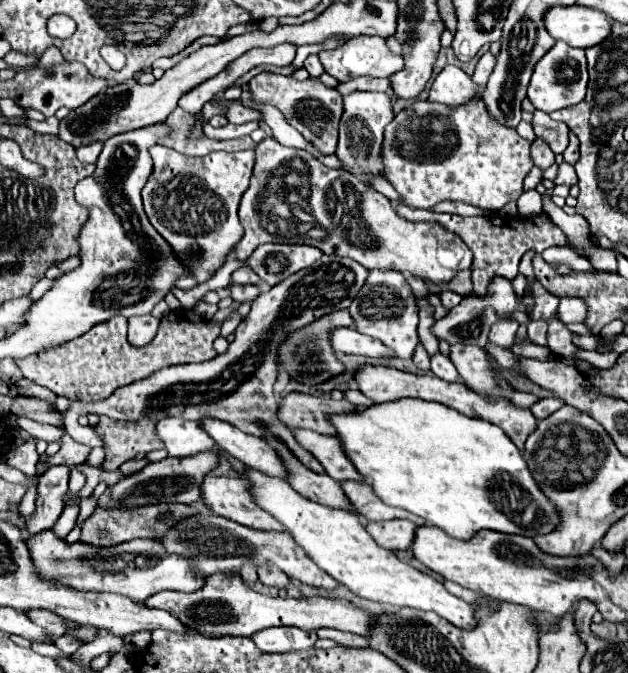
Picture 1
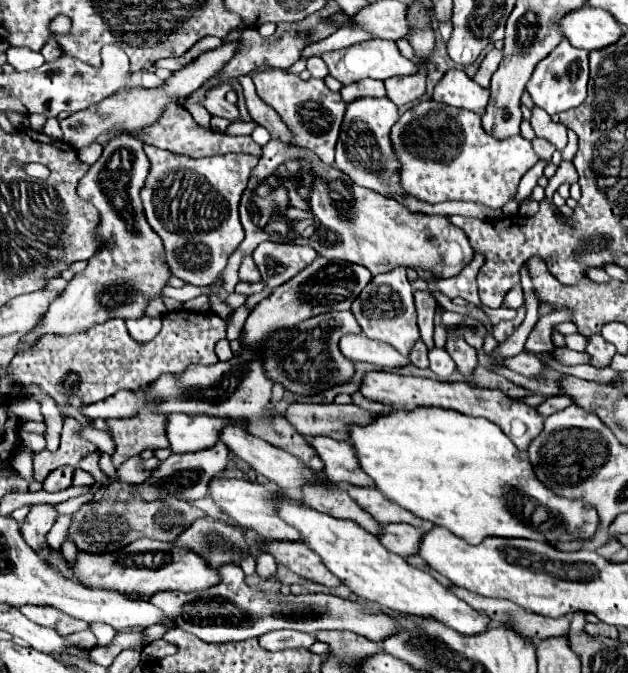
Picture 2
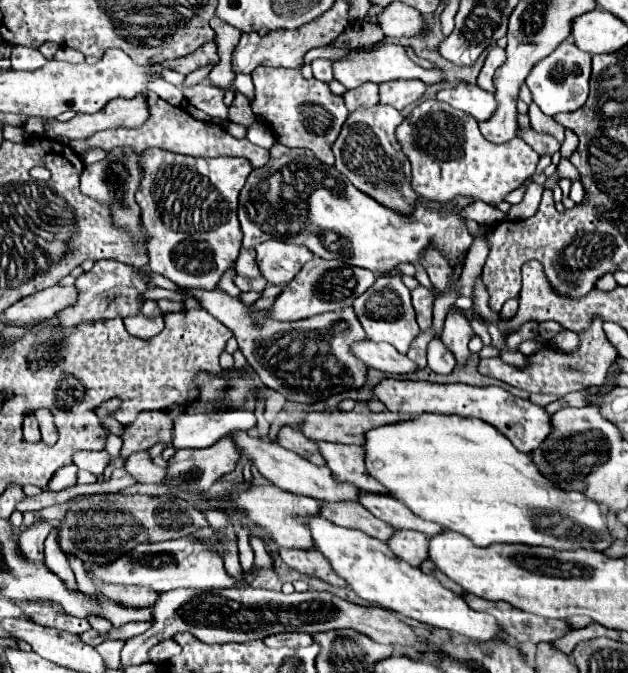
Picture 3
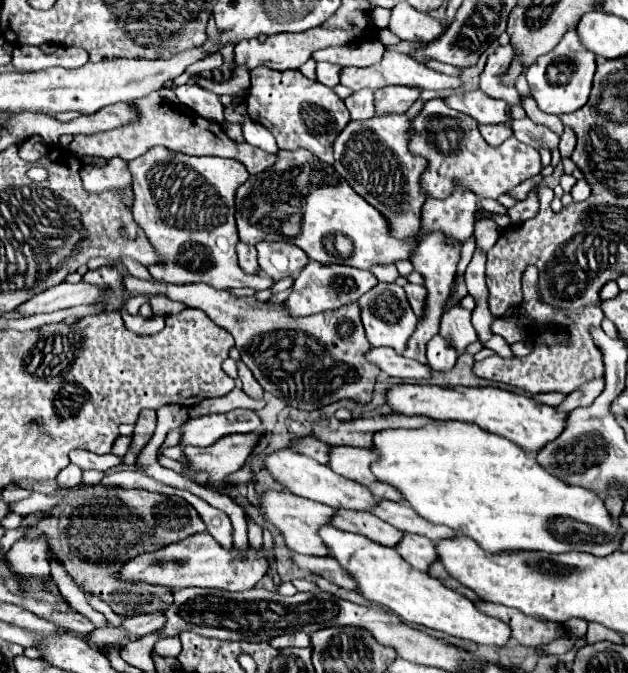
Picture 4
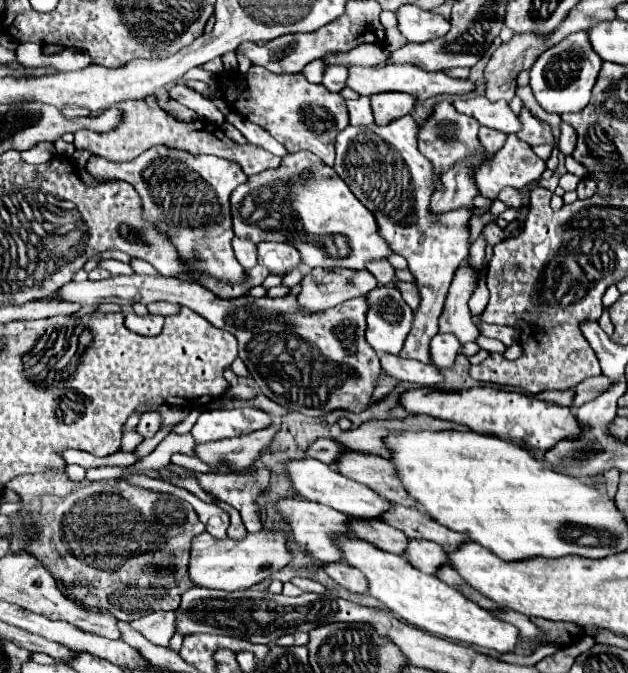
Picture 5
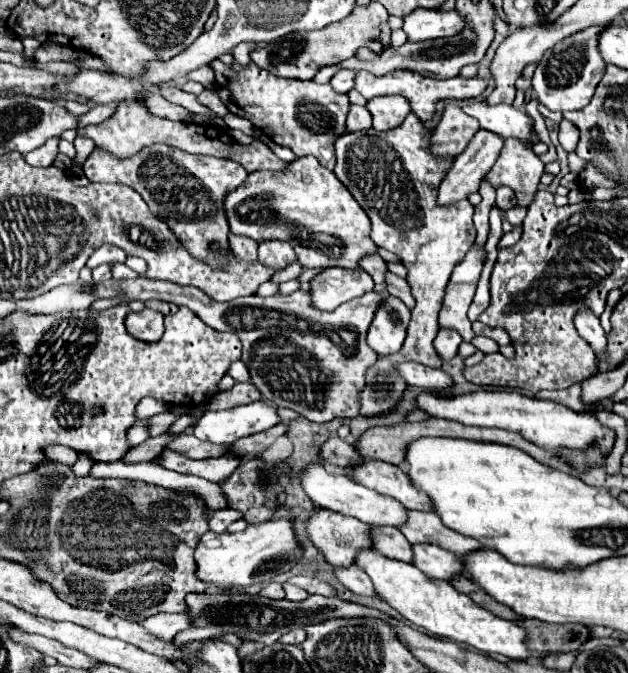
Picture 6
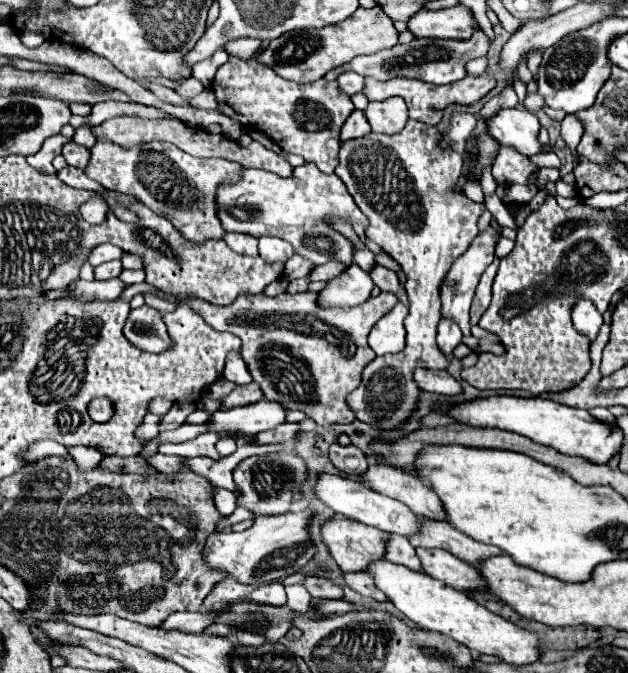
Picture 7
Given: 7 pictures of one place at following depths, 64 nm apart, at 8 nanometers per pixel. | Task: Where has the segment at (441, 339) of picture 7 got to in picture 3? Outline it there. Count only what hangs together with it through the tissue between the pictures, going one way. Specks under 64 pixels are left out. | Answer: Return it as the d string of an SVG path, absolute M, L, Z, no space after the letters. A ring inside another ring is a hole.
M438 338L428 344L428 368L432 368L436 374L450 374L456 368L452 352Z

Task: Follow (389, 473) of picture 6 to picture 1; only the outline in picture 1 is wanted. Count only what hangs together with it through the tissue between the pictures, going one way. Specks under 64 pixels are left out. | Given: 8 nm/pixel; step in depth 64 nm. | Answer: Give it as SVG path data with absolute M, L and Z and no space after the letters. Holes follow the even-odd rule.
M294 428L292 434L296 436L296 442L306 448L326 470L328 476L332 476L338 482L344 480L364 480L356 468L352 466L352 462L348 462L340 440L336 440L334 436L324 436L324 434L316 434L312 430L306 428Z

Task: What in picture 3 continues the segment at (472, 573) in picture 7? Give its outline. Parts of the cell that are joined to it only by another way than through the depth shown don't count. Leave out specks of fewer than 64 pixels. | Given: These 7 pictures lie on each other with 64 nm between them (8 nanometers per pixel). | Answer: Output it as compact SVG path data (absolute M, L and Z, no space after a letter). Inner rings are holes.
M394 530L392 540L386 542L388 548L412 566L420 566L428 558L428 536L416 530Z

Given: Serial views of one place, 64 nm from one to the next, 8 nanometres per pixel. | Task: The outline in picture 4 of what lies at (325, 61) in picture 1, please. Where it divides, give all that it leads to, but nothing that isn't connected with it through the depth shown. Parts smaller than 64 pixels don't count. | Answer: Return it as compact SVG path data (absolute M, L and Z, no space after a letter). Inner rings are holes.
M388 46L382 60L374 66L368 68L356 68L356 66L346 66L340 70L340 84L348 86L350 90L360 90L360 88L382 88L388 84L404 84L404 86L420 86L420 88L430 88L430 90L440 90L440 88L458 88L460 80L456 76L446 76L440 72L434 72L426 68L424 64L412 60L412 56L398 52L394 46Z

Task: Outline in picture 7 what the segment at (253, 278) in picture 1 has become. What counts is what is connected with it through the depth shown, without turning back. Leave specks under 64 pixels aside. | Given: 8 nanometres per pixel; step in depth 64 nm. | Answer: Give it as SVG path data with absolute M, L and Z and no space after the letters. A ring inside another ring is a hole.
M226 234L224 236L224 242L234 250L234 252L240 252L240 254L246 254L246 256L256 256L258 254L258 238L254 236L248 236L248 234Z

